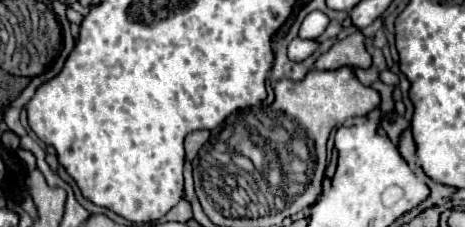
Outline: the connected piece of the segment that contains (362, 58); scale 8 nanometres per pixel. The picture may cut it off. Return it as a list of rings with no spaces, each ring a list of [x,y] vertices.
[[[353,32],[347,38],[339,40],[329,48],[329,52],[319,56],[319,60],[315,62],[317,70],[339,70],[345,66],[353,70],[367,70],[371,66],[371,56],[365,50],[365,36],[361,32]]]

